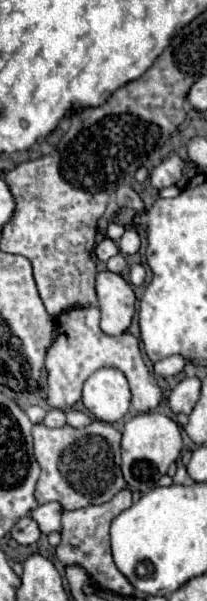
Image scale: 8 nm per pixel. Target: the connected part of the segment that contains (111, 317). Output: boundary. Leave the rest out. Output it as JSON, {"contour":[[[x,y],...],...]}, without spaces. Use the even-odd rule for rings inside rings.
{"contour":[[[115,272],[97,274],[97,296],[101,310],[101,330],[109,336],[119,336],[127,332],[135,314],[135,294],[131,284]]]}

